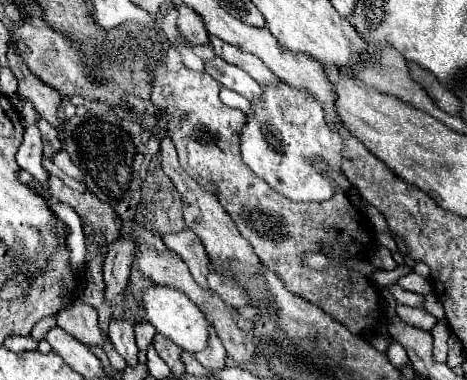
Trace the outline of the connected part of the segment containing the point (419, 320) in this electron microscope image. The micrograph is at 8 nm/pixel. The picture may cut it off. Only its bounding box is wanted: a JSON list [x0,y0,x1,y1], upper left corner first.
[396,308,436,330]

